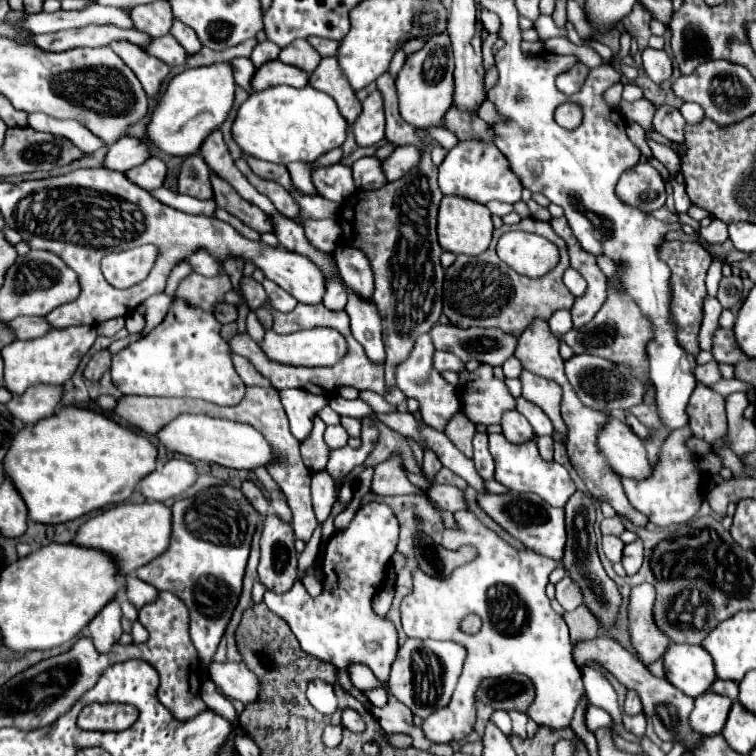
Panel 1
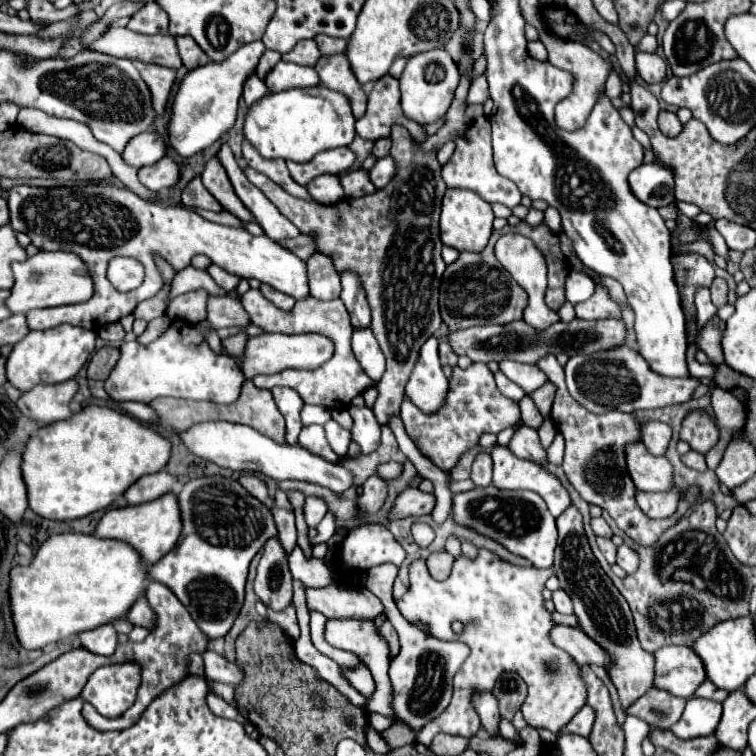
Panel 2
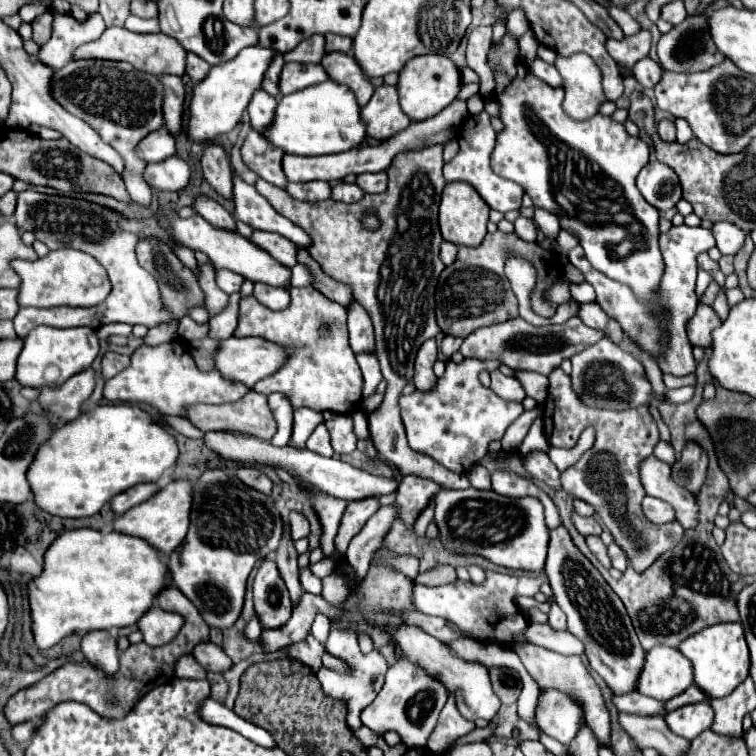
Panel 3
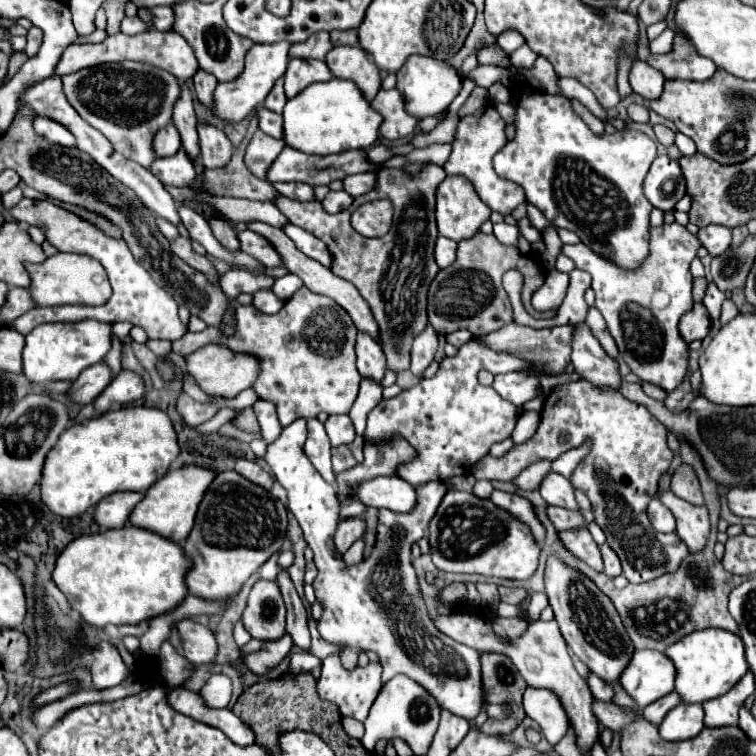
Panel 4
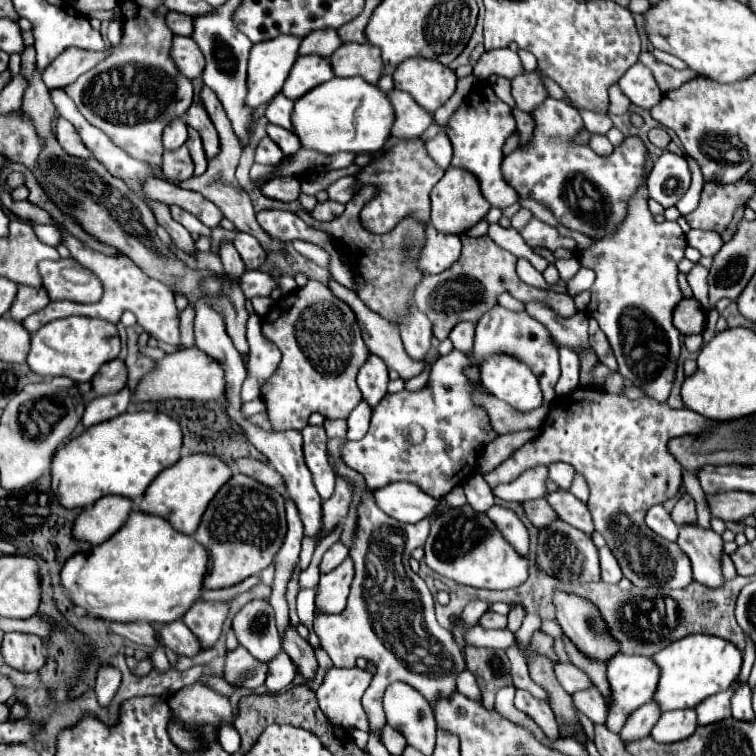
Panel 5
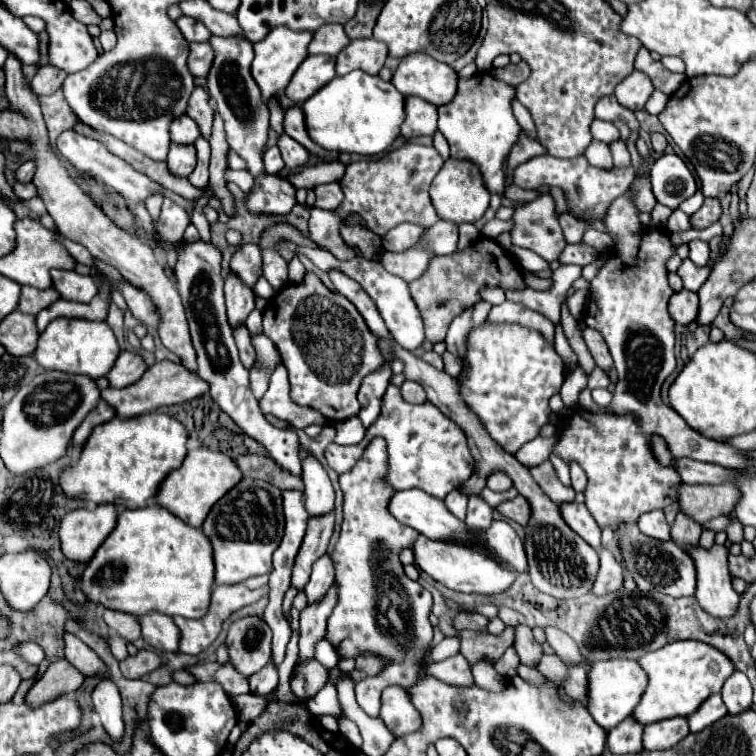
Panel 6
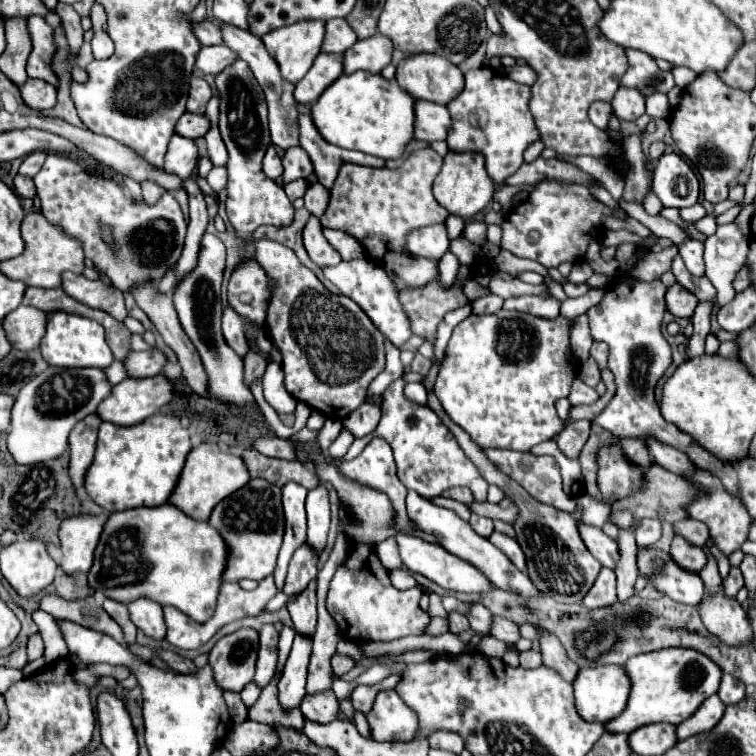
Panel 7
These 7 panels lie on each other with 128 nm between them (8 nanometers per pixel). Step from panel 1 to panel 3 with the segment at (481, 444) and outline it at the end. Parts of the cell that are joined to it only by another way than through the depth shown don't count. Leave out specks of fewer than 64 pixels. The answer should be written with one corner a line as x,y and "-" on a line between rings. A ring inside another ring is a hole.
480,464
472,466
472,468
466,472
466,476
468,476
472,488
478,488
478,490
490,488
490,472
488,472
484,466
480,466

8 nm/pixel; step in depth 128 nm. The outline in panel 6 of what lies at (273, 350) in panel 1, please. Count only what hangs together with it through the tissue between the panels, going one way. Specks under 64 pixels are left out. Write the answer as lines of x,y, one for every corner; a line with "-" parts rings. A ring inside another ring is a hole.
162,360
162,362
156,362
154,366
150,366
138,382
126,386
126,388
120,388
120,390
114,390
114,388
102,390
102,398
110,406
116,408
116,416
132,418
132,416
156,410
160,406
172,406
172,404
180,404
180,402
198,398
198,396
202,396
206,392
208,392
208,382
202,380
198,376
198,372
188,370
182,362

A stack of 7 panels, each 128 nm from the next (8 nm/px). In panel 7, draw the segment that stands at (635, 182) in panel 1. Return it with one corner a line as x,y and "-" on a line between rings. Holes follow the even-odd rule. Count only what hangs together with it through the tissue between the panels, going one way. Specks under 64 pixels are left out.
662,154
654,166
652,190
664,206
684,208
698,200
698,178
692,168
676,154

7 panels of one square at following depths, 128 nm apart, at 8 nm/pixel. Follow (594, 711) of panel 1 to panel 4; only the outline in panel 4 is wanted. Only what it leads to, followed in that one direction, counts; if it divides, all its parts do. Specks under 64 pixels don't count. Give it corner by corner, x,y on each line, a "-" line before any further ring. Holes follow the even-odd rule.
526,688
524,710
538,722
542,734
550,744
557,744
568,732
568,716
560,704
560,698
544,688

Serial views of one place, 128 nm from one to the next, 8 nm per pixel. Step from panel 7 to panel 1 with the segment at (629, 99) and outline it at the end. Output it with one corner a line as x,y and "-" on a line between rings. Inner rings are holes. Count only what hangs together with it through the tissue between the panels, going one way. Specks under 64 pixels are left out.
646,48
642,52
642,62
644,62
646,74
656,84
662,84
662,82
666,82
666,80
672,78
672,58
664,50

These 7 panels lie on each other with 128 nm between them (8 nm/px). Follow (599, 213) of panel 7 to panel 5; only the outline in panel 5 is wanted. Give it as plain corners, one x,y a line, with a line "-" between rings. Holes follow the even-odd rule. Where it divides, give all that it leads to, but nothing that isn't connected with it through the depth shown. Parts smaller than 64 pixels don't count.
532,218
526,228
520,230
522,238
526,240
528,246
546,246
548,250
558,250
558,248
576,248
576,240
572,238
560,238
556,228
540,222
538,218

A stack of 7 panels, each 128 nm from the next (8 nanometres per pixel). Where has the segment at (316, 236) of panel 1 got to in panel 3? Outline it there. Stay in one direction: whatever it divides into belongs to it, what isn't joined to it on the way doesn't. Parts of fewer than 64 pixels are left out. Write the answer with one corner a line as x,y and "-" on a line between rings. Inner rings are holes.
256,230
250,238
252,238
254,244
258,244
266,252
270,252
284,266
290,266
292,268
294,264
298,264
298,246
292,240
288,240
288,238
280,236
280,234
260,232
260,230

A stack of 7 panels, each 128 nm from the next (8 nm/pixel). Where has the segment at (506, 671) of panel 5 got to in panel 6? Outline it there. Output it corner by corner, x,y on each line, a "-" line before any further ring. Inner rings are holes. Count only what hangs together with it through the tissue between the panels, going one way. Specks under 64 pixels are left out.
506,626
506,630
500,636
462,630
460,654
470,662
470,666
474,666
480,660
488,660
490,664
496,664
496,660
504,654
504,650
514,642
514,632
516,630
512,626

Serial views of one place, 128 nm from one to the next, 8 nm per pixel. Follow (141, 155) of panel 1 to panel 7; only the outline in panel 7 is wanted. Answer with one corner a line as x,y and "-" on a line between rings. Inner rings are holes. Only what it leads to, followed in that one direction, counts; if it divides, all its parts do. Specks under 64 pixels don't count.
182,114
182,118
176,124
176,134
188,140
196,140
200,136
204,136
210,128
210,122
206,116
196,116
196,114

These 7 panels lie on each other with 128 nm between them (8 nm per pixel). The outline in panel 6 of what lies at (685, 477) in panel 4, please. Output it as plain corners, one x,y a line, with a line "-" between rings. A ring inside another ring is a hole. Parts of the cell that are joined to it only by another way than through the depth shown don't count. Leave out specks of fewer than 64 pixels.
684,512
676,514
676,520
672,524
672,540
676,544
680,544
682,548
696,546
698,538
700,538
700,532
702,532
700,524
694,522
690,516
686,516

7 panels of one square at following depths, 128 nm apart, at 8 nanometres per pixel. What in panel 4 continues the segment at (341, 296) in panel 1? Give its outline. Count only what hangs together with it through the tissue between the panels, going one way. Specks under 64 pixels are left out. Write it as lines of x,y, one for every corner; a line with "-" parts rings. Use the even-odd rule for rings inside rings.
286,274
286,276
282,276
282,278
276,280
276,284
274,284
272,290
278,296
282,296
282,300
288,300
288,296
292,296
300,286
302,286
302,280
296,274

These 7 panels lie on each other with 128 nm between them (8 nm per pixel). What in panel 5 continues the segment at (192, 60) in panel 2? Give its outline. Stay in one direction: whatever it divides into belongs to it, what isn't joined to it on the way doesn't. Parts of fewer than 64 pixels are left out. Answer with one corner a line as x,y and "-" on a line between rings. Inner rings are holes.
202,86
202,90
200,90
200,100
202,100
202,104
204,104
208,116
212,118
212,122
214,122
214,126
216,126
216,130
218,130
218,136
220,136
220,156
216,156
216,158
212,158
212,160
208,162
208,168
206,168
206,172
204,172
202,176
192,176
190,180
178,182
178,186
188,188
188,190
202,192
204,198
208,198
208,200
214,202
218,208
222,208
224,216
226,216
228,220
232,220
238,230
256,236
258,242
264,246
266,252
286,252
282,240
276,240
276,238
268,236
266,230
262,230
262,226
260,226
258,220
256,220
256,214
254,214
254,208
252,208
252,202
250,202
248,194
240,188
240,184
238,184
236,178
234,178
234,170
236,170
238,160
240,160
240,154
242,154
242,142
238,140
236,132
232,130
232,124
230,124
226,112
224,112
224,108
222,108
218,96
216,96
208,86
-
330,278
330,280
328,280
328,288
332,290
332,294
334,294
336,298
340,298
342,302
346,302
346,304
352,308
352,312
356,314
356,320
358,320
358,326
360,326
364,344
368,346
368,350
370,350
372,354
380,356
380,358
386,362
388,368
392,368
392,370
396,370
396,372
400,374
402,380
410,380
410,378
414,378
414,376
418,376
418,374
422,372
422,368
426,366
426,362
414,362
414,360
404,352
404,346
400,344
400,334
398,334
398,330
396,330
396,326
394,326
392,322
388,322
388,320
384,320
380,314
372,312
350,288
342,286
340,282
336,282
336,280

